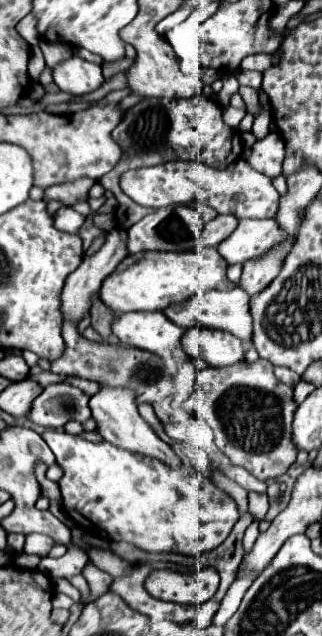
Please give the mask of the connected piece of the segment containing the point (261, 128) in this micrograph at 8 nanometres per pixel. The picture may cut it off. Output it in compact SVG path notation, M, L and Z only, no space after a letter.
M262 108L262 112L256 116L256 120L254 120L254 128L252 128L252 134L256 136L256 140L268 136L268 132L270 132L270 130L268 130L268 124L270 124L270 112Z

